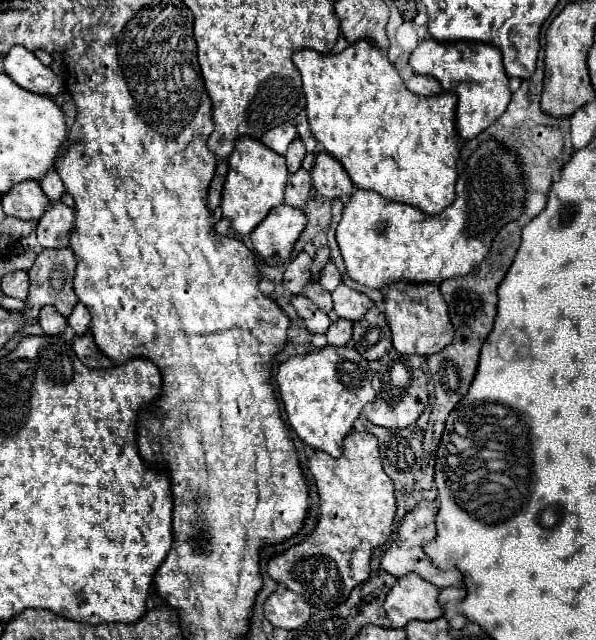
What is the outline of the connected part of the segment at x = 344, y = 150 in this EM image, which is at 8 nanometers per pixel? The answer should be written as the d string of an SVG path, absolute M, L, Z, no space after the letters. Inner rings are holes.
M368 41L350 43L342 53L320 55L300 49L292 55L302 75L310 129L324 149L348 171L360 189L408 203L436 215L454 201L460 137L456 133L456 95L412 95L384 51Z

